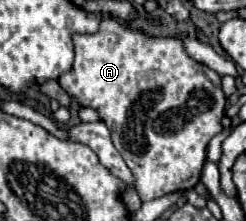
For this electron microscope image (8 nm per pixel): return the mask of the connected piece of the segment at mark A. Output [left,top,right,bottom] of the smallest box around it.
[59,17,227,201]

